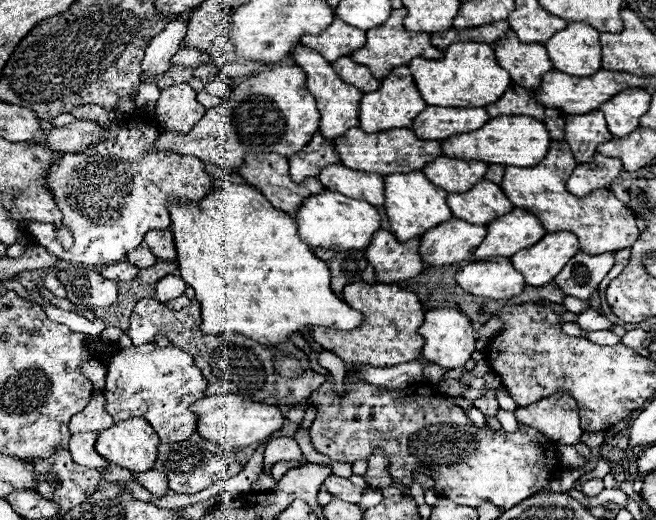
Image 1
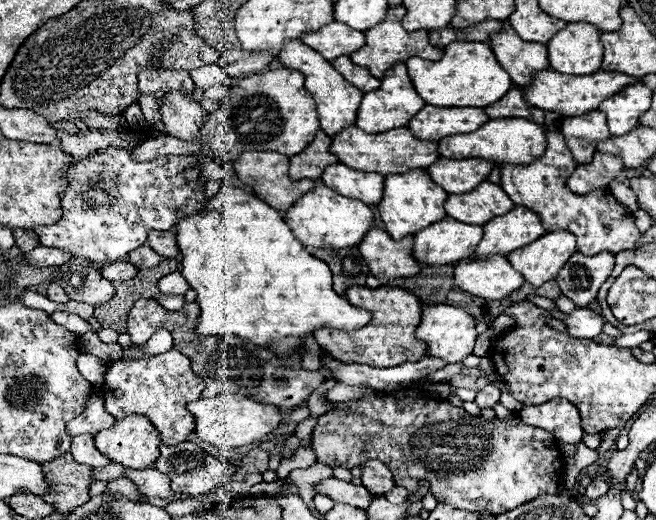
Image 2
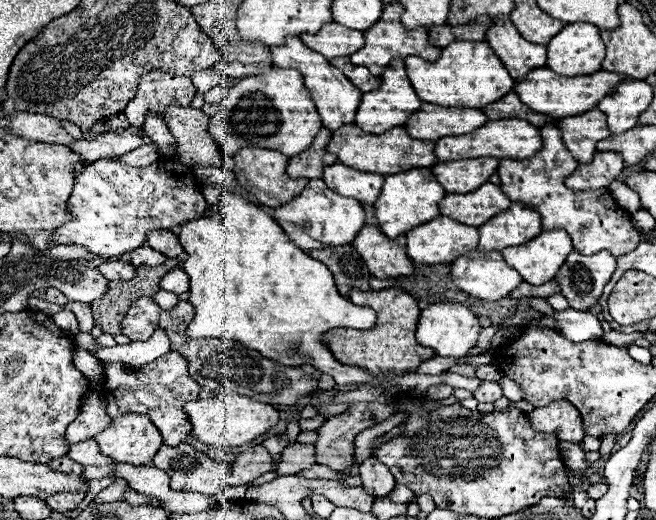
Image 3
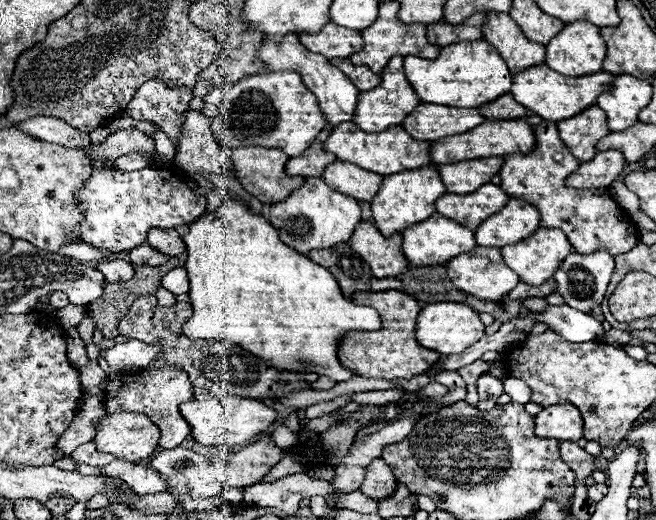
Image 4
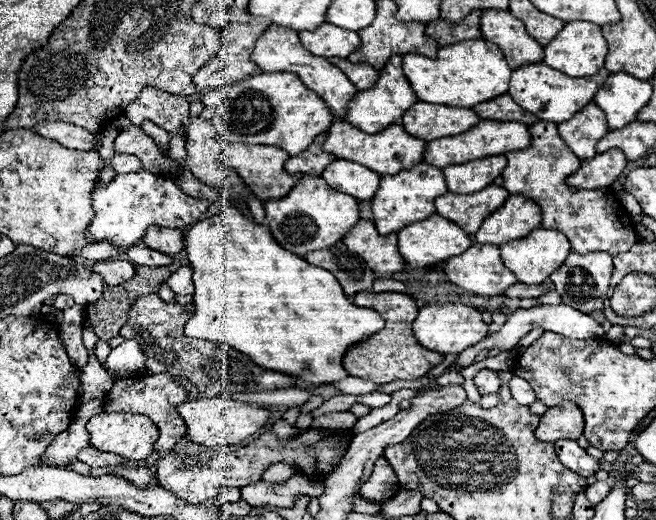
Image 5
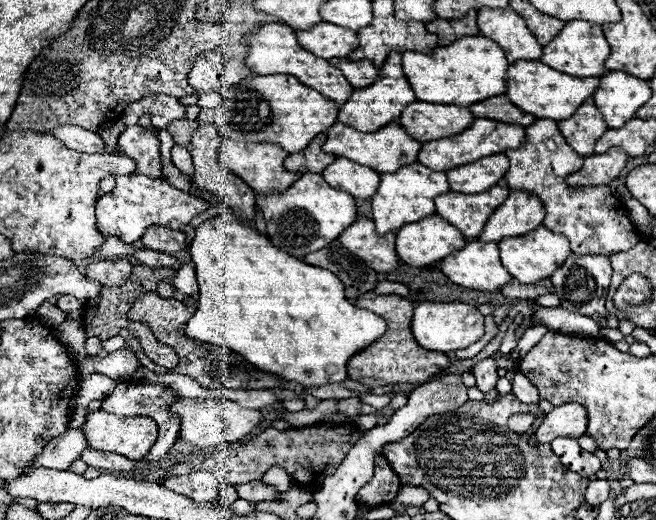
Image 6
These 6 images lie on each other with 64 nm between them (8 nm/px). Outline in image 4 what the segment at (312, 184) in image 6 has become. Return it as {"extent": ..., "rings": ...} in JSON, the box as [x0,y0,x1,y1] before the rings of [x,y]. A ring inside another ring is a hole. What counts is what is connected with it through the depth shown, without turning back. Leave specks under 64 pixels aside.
{"extent":[268,176,362,254],"rings":[[[306,176],[304,184],[296,188],[284,202],[270,204],[268,212],[268,222],[278,230],[280,240],[300,254],[308,254],[314,248],[332,248],[332,244],[346,242],[360,220],[362,216],[358,200],[328,188],[322,178],[310,176]]]}

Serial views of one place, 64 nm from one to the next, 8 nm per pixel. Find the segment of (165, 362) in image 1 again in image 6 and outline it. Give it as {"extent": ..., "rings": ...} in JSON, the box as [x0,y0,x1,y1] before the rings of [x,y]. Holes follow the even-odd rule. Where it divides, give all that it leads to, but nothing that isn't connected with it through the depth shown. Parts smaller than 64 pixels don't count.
{"extent":[102,382,180,462],"rings":[[[118,382],[116,390],[104,398],[102,410],[118,414],[118,416],[148,416],[158,424],[158,440],[148,450],[148,456],[144,456],[144,462],[156,462],[166,456],[166,452],[172,448],[174,440],[180,434],[180,418],[170,412],[170,406],[178,400],[178,396],[160,384],[134,384],[134,382]]]}

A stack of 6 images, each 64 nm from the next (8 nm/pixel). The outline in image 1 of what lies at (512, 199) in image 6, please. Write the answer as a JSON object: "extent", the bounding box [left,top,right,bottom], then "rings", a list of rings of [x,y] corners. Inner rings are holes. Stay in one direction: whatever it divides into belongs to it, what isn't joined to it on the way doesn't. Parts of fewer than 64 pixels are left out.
{"extent":[474,208,546,260],"rings":[[[514,208],[510,214],[498,216],[486,224],[486,238],[474,252],[474,260],[490,260],[496,256],[510,258],[518,250],[536,244],[546,230],[540,220],[522,208]]]}

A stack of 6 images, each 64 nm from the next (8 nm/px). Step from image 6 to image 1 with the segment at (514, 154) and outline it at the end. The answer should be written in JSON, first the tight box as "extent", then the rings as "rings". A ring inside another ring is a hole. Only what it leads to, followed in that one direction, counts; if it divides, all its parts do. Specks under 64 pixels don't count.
{"extent":[500,140,640,254],"rings":[[[552,140],[544,160],[532,168],[506,166],[500,188],[514,202],[516,208],[524,208],[540,218],[546,232],[568,230],[578,236],[580,250],[586,254],[618,252],[622,248],[632,248],[638,240],[640,230],[636,228],[636,218],[630,208],[626,208],[608,188],[595,190],[584,198],[576,198],[566,190],[566,180],[576,168],[576,160],[564,140]]]}

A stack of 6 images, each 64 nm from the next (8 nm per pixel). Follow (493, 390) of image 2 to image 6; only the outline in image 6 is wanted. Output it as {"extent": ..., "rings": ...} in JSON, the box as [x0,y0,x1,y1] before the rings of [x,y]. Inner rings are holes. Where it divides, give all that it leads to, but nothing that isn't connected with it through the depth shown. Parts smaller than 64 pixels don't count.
{"extent":[472,356,498,392],"rings":[[[492,356],[476,362],[472,368],[472,372],[476,376],[476,388],[482,392],[490,392],[498,382],[496,370],[498,370],[498,366],[496,366],[496,360]]]}

